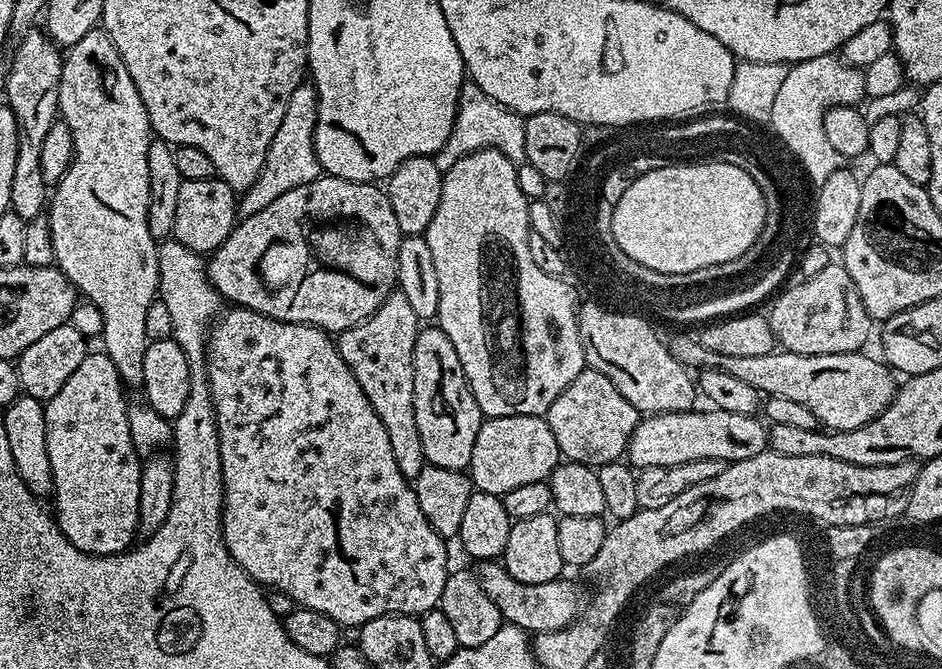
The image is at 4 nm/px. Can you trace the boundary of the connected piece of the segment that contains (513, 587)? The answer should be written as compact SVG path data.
M480 562L474 568L478 582L486 593L486 598L498 606L501 621L518 626L523 632L553 632L565 628L576 619L582 608L582 599L567 578L550 582L518 582L504 569L500 562Z

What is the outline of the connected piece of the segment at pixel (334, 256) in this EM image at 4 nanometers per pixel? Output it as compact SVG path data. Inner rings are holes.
M322 174L317 180L311 180L302 186L294 186L286 190L286 194L274 198L270 206L258 210L258 214L243 217L226 238L226 242L222 242L222 246L207 257L206 271L208 280L229 305L249 308L263 316L280 320L284 324L309 324L315 328L321 328L323 332L339 334L347 328L361 324L366 318L370 318L370 314L374 314L374 310L378 310L378 306L382 306L385 298L397 287L396 267L398 266L401 239L402 233L398 226L398 218L394 218L394 206L390 206L387 191L379 183L350 182L346 178Z

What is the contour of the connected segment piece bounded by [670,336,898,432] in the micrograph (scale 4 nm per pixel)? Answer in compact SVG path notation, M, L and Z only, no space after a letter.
M676 336L670 340L674 358L682 362L689 370L717 368L734 374L741 382L754 386L761 397L777 396L790 402L806 406L810 414L825 429L833 432L845 432L866 426L886 410L898 387L893 369L883 359L867 356L867 351L847 352L846 354L794 354L783 350L773 350L743 358L734 358L730 354L717 354L706 350L698 338Z

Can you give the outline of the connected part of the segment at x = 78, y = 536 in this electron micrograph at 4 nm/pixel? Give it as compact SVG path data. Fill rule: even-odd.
M92 350L89 351L86 358L82 358L82 363L78 365L78 370L74 370L74 374L70 374L70 378L66 381L66 386L62 386L62 390L58 390L58 394L54 394L54 398L50 398L44 404L46 450L50 450L50 470L52 471L51 495L53 497L56 496L56 508L54 507L56 525L60 527L62 534L66 534L69 542L74 546L78 546L78 550L82 550L91 556L118 556L129 551L134 544L132 539L137 539L138 529L140 527L138 490L140 489L142 460L141 457L137 456L134 450L134 442L130 438L128 400L126 399L126 395L124 396L125 388L126 385L118 374L118 366L114 366L114 362L110 362L110 358L102 350Z

